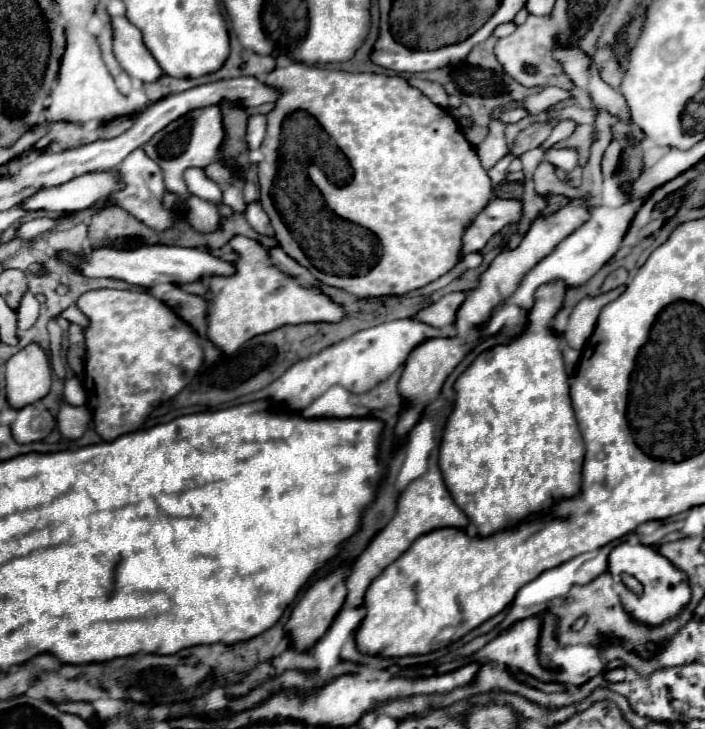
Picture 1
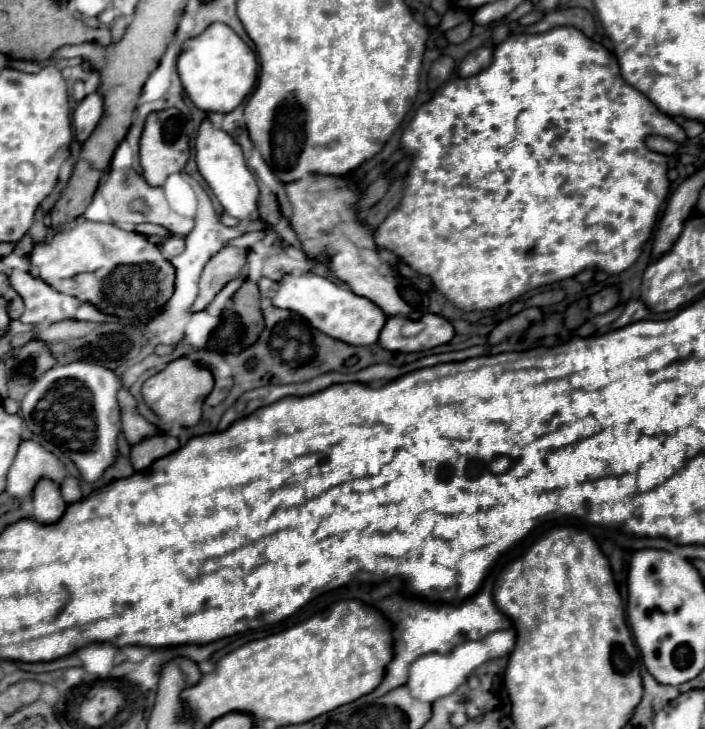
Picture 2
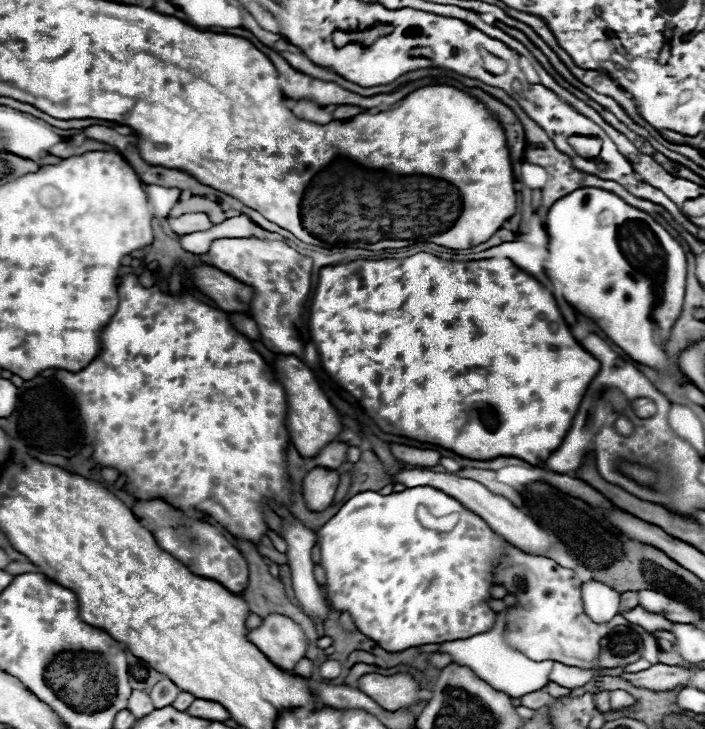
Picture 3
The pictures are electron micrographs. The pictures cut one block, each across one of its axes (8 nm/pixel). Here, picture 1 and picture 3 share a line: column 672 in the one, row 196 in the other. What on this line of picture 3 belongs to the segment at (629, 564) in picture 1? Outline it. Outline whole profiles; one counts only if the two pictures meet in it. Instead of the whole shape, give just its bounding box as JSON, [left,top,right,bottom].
[546,188,686,370]

